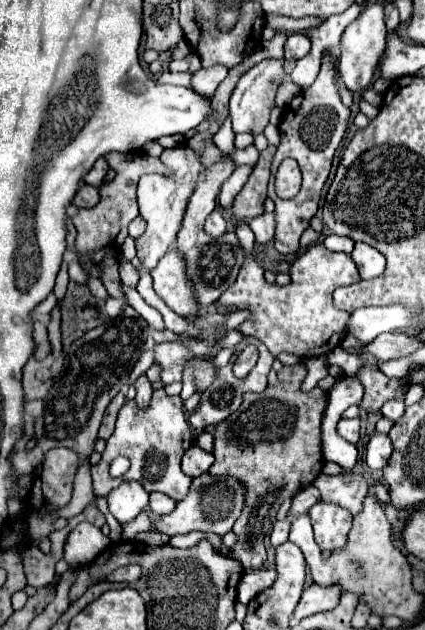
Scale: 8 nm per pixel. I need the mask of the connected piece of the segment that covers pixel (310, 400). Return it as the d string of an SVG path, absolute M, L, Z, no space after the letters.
M304 364L296 366L284 366L278 372L278 384L268 386L264 392L248 392L244 396L242 406L230 414L226 420L216 424L214 428L214 466L210 466L212 476L234 476L240 480L242 486L246 486L244 498L246 506L240 514L240 518L234 524L234 532L238 534L238 546L232 548L232 556L242 562L246 570L260 568L266 562L266 548L264 548L264 536L270 534L272 524L276 522L276 512L282 506L286 498L292 498L296 492L310 486L318 474L322 472L324 460L322 460L322 448L320 448L320 422L326 408L328 394L320 388L314 388L310 392L302 392L302 380L308 374Z

